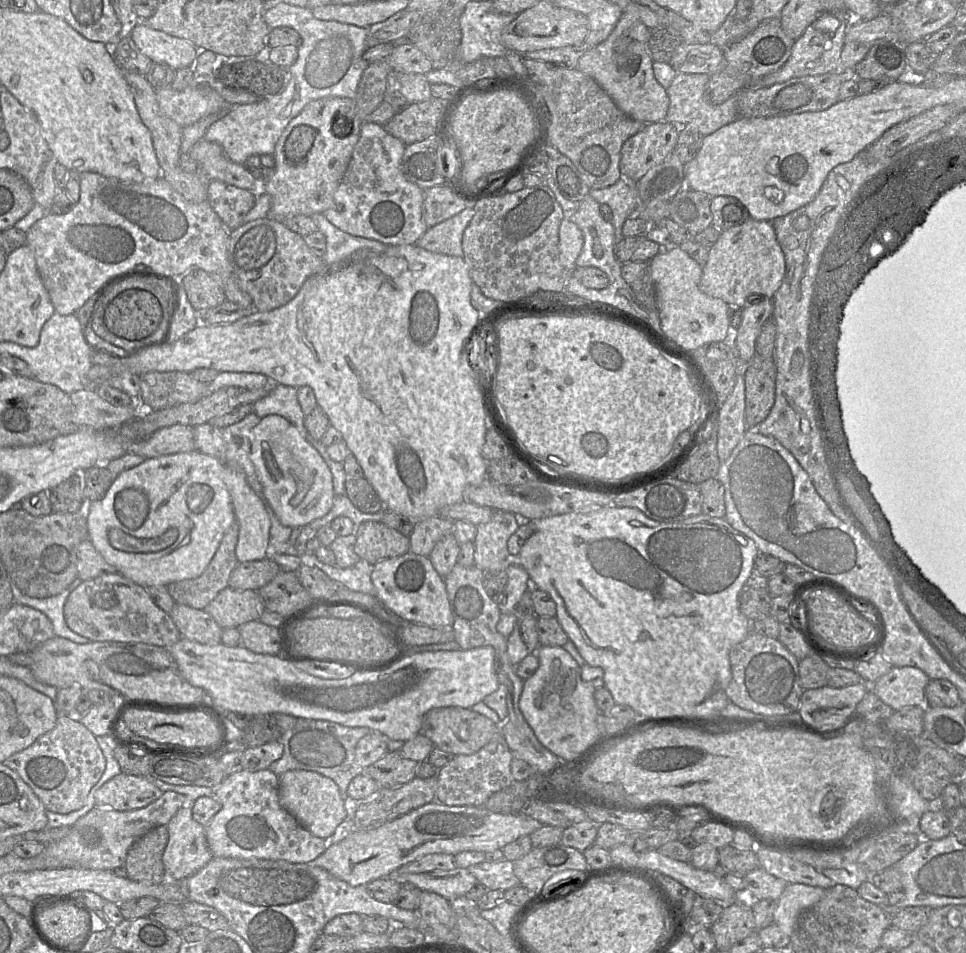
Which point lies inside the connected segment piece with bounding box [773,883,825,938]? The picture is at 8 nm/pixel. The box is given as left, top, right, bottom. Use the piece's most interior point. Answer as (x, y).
(796, 898)

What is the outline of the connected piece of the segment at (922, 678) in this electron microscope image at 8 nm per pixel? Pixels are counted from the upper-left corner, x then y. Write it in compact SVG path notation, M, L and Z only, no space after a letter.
M892 667L892 669L880 677L871 685L871 690L894 711L905 707L921 706L925 704L925 690L930 678L926 673L916 667Z

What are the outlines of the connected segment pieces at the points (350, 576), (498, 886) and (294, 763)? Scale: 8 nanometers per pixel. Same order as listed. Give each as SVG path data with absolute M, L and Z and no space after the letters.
M306 552L301 557L304 564L319 568L331 579L343 584L349 590L376 596L376 590L371 580L373 565L366 560L360 559L351 567L339 568L322 563L316 554Z
M506 858L500 862L484 861L469 867L468 870L487 890L506 891L521 885L514 874L513 862Z
M298 718L295 726L285 731L280 740L283 744L283 755L269 766L277 776L289 770L315 771L331 778L346 796L352 779L365 772L355 761L355 748L358 741L374 732L369 727L347 727L326 720Z

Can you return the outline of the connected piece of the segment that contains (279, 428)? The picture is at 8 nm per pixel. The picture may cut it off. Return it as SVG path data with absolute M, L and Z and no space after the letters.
M273 414L261 418L253 430L250 459L264 496L282 525L303 527L332 509L335 493L329 467L319 452L284 417Z

